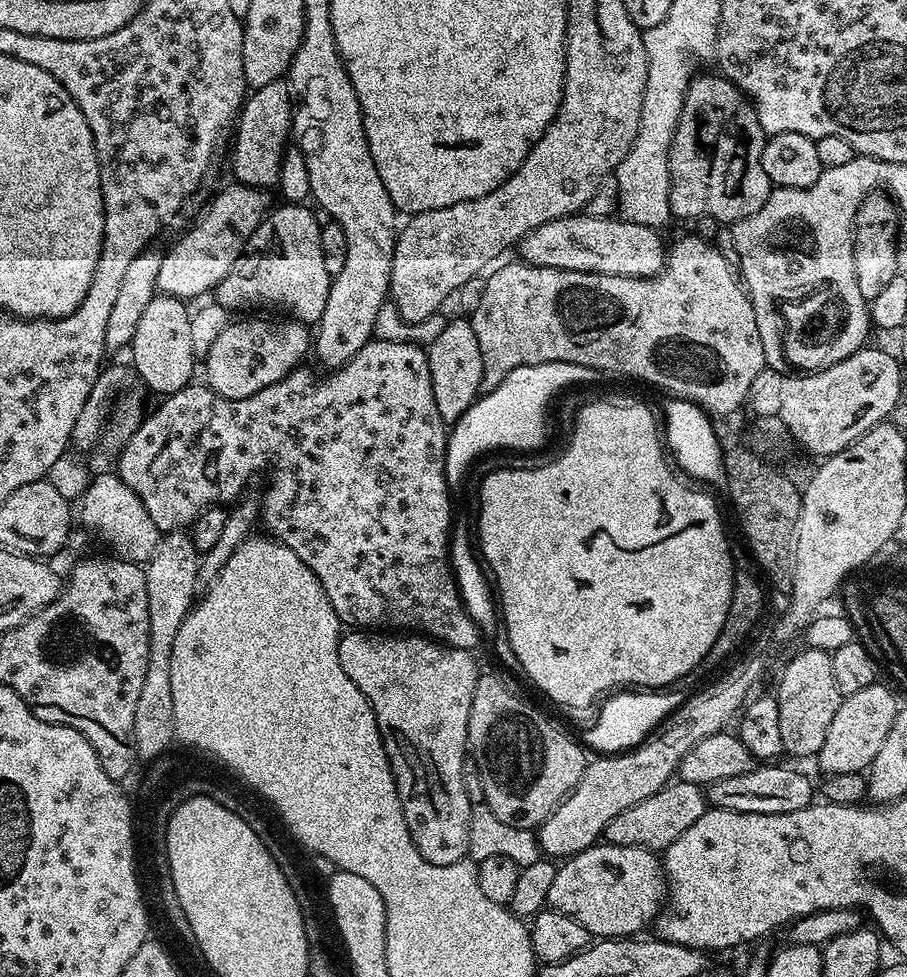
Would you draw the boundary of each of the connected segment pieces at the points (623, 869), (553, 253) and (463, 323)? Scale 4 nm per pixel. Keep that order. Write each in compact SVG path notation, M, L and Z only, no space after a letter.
M597 842L591 848L575 852L572 856L567 857L557 867L554 874L554 883L550 885L550 894L548 895L547 907L551 911L558 914L566 914L566 918L574 918L574 922L578 922L578 926L586 926L589 937L592 938L632 938L640 932L644 927L651 925L656 917L660 915L660 909L666 900L666 873L662 867L662 860L657 853L652 852L649 848L631 848L630 846L618 846L617 844L609 844L607 842Z
M573 214L558 218L554 222L546 222L534 230L530 230L530 234L523 236L519 242L519 259L525 264L533 264L539 268L614 274L615 276L629 276L630 278L657 276L664 269L666 259L666 244L660 241L660 235L661 233L655 228L638 226L634 222L623 218Z
M449 319L444 325L442 334L438 334L438 338L434 338L434 342L427 345L426 351L430 362L430 384L434 386L434 402L438 405L438 414L442 414L445 425L457 424L466 414L466 410L470 410L470 406L476 403L481 395L482 350L478 350L478 338L471 323L467 319Z

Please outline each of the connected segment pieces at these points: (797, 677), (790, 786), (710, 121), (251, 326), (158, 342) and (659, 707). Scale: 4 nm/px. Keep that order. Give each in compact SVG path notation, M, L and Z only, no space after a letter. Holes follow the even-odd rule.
M801 648L801 652L781 670L780 681L774 689L778 702L778 727L782 733L782 746L787 755L815 757L822 750L822 742L826 742L826 730L830 730L830 722L834 722L834 714L838 714L842 697L834 682L834 670L830 666L832 653L823 652L821 648Z
M764 762L746 774L722 778L722 782L707 785L709 805L722 810L734 810L738 814L790 814L790 810L807 808L814 800L807 774L780 763Z
M719 74L697 75L692 85L688 87L682 114L678 118L678 126L670 146L668 169L670 170L672 216L676 218L681 216L684 220L696 220L699 216L709 216L712 220L735 222L762 210L766 198L774 187L766 178L766 170L762 170L760 161L765 139L766 134L758 122L756 109L736 85L731 84Z
M276 318L280 320L236 320L233 319L218 334L214 346L210 346L207 356L202 360L202 372L206 377L208 387L213 388L222 398L237 400L250 398L250 394L258 394L258 390L266 390L266 386L274 386L282 378L286 378L296 368L301 367L304 355L310 352L310 332L299 320L291 318Z
M158 294L152 299L150 306L146 306L146 311L138 322L138 330L134 330L131 367L150 391L157 392L157 397L169 396L193 383L192 371L195 368L197 371L198 358L190 342L191 321L190 308L185 301L176 296Z
M677 687L667 690L636 690L634 694L618 692L611 695L594 724L586 732L585 745L600 754L618 754L635 748L649 733L673 714L688 697L687 690ZM591 747L591 748L590 748Z

